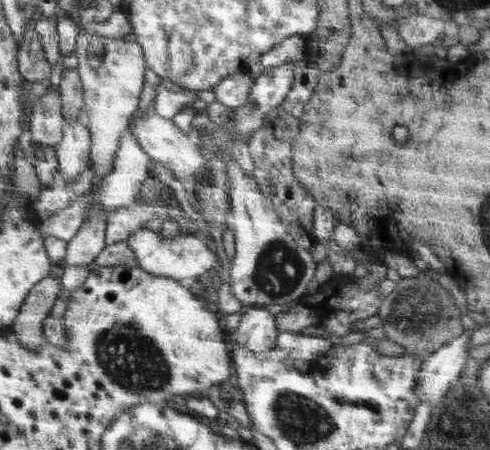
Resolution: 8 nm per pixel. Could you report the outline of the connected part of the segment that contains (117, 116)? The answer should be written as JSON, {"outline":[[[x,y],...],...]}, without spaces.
{"outline":[[[81,30],[76,37],[76,50],[76,71],[84,89],[82,113],[92,140],[88,158],[89,167],[92,168],[92,185],[87,193],[96,194],[103,177],[114,169],[113,162],[120,150],[120,138],[128,128],[132,114],[138,110],[139,95],[147,84],[148,66],[133,33],[123,40],[117,40],[94,36]]]}

